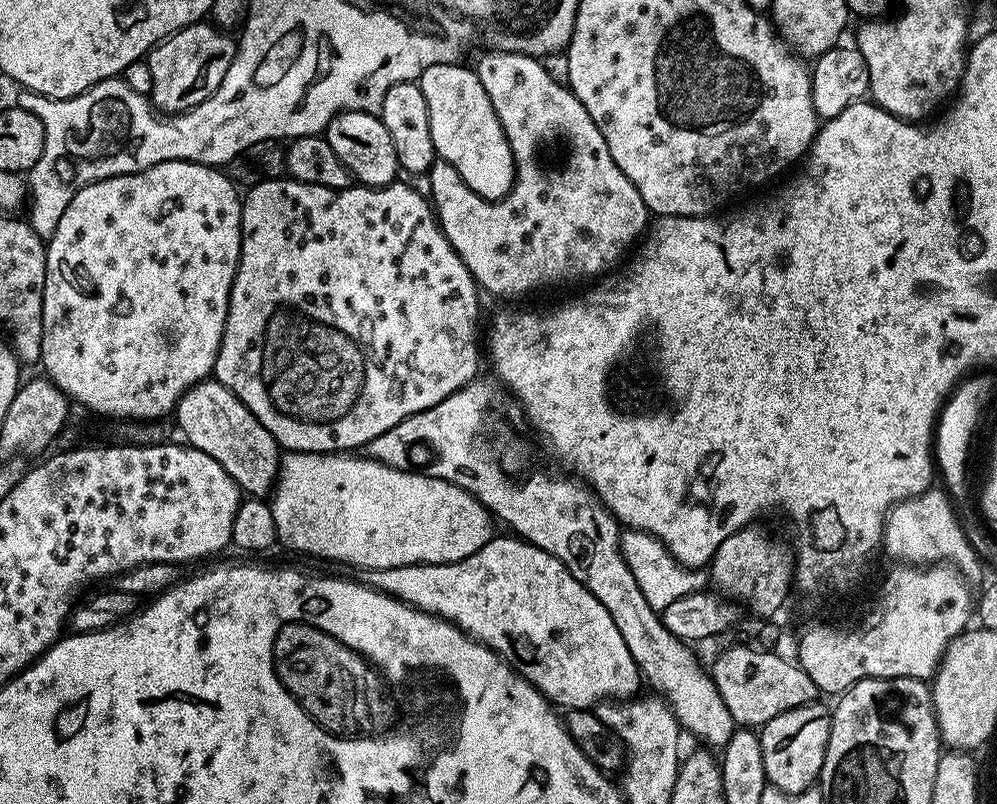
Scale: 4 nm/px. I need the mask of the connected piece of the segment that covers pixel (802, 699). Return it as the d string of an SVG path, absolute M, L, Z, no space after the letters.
M728 648L713 662L712 668L710 664L714 686L722 694L722 702L726 702L726 710L730 710L736 725L756 730L778 718L778 714L786 714L786 710L817 703L814 682L795 659L787 660L772 652L776 650L756 648Z

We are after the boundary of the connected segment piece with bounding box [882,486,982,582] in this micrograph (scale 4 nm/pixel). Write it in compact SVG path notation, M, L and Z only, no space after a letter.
M933 486L917 496L901 500L889 509L884 521L883 551L888 551L893 556L893 561L917 566L932 566L937 562L947 562L965 580L975 582L980 576L981 557L972 547L969 533L964 533L964 528L960 525L947 494L939 492L938 488Z

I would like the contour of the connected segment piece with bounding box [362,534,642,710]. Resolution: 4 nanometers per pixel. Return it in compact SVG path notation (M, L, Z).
M493 535L482 550L470 558L453 564L411 564L393 568L369 568L363 573L363 583L388 596L412 605L419 612L428 612L448 621L473 640L511 661L521 676L525 676L553 705L567 710L591 709L613 698L632 698L641 691L642 677L614 618L590 594L583 580L574 578L558 558L546 554L538 546L515 535Z

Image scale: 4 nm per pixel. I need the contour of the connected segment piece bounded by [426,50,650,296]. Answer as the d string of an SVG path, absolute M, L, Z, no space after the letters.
M488 50L483 54L485 56L477 64L474 64L474 71L482 82L482 90L486 90L486 94L490 94L490 102L498 114L498 122L502 122L502 130L510 142L510 150L514 154L516 163L516 181L512 183L512 189L509 190L507 196L503 196L501 200L487 200L476 192L462 190L458 170L454 170L454 166L450 166L445 160L437 159L426 173L429 188L427 191L430 193L430 203L436 213L440 229L444 231L444 237L448 239L453 250L460 255L477 285L485 293L487 293L486 291L493 292L496 296L524 296L527 292L534 291L535 288L548 288L551 284L572 284L575 280L588 280L591 276L602 275L607 268L614 267L627 254L628 247L632 243L635 245L649 231L650 213L646 202L642 202L642 194L638 194L638 190L634 190L630 178L626 178L626 174L622 174L622 170L618 170L614 158L610 158L606 138L602 138L598 126L594 126L594 118L590 118L590 114L586 114L586 106L582 106L582 102L574 95L571 88L554 82L554 78L550 78L550 74L546 74L543 63L537 57L495 50Z

